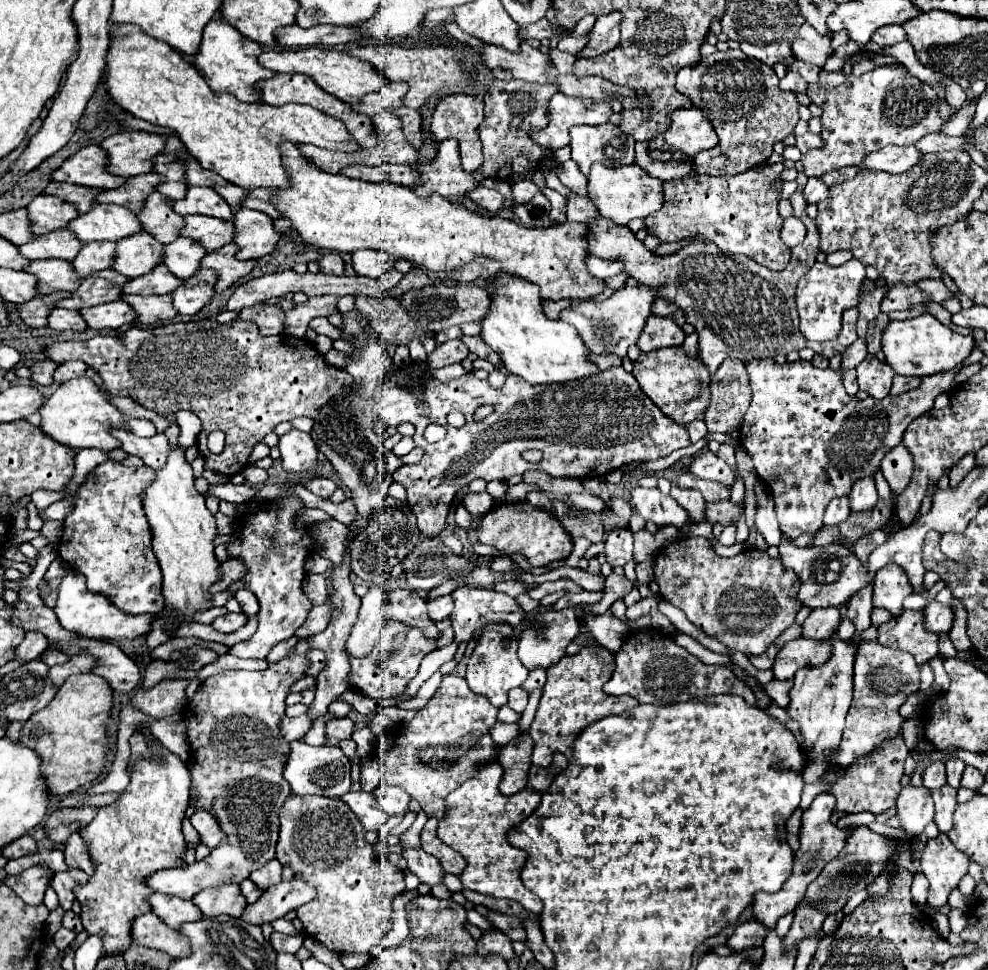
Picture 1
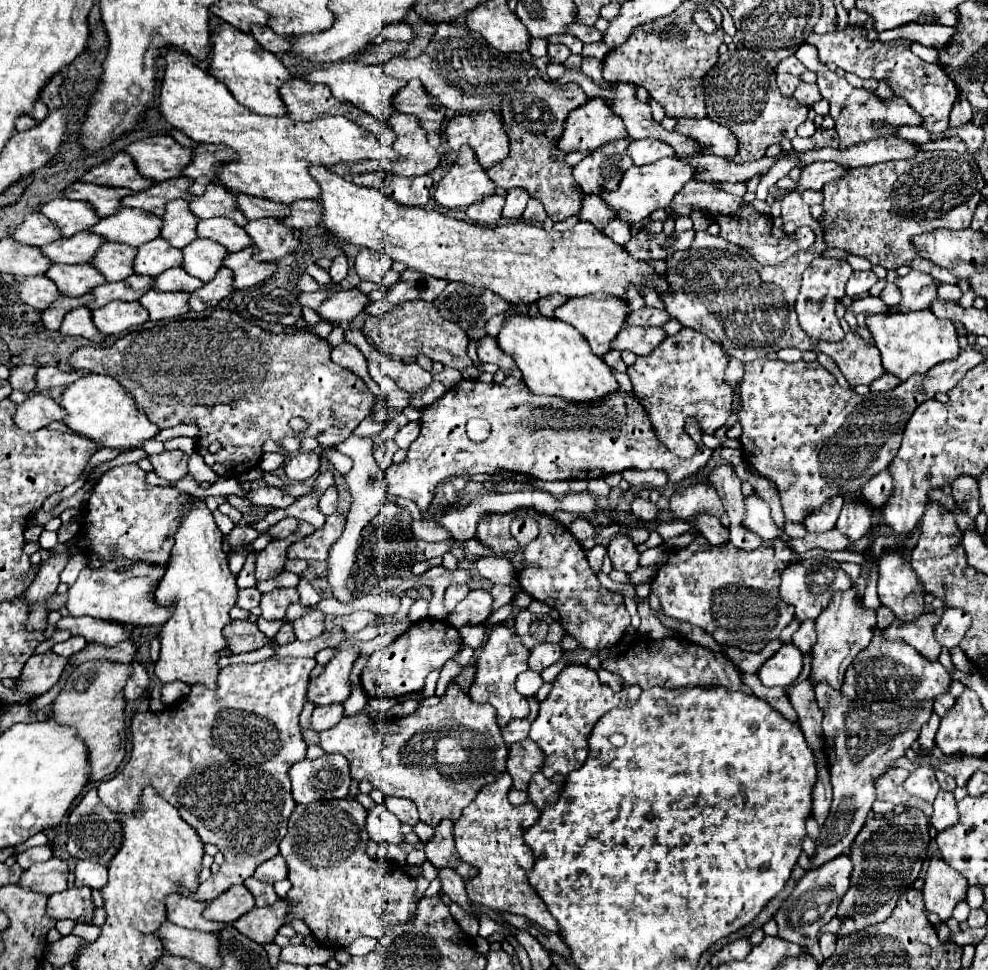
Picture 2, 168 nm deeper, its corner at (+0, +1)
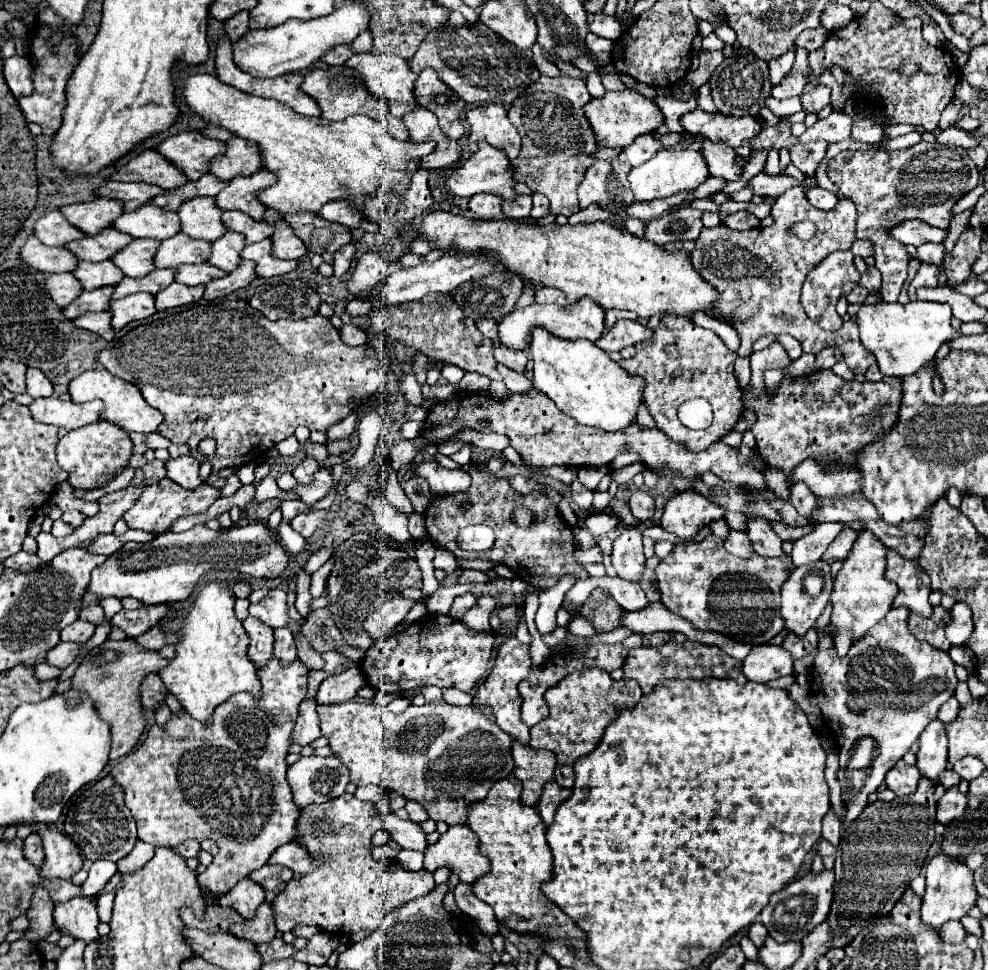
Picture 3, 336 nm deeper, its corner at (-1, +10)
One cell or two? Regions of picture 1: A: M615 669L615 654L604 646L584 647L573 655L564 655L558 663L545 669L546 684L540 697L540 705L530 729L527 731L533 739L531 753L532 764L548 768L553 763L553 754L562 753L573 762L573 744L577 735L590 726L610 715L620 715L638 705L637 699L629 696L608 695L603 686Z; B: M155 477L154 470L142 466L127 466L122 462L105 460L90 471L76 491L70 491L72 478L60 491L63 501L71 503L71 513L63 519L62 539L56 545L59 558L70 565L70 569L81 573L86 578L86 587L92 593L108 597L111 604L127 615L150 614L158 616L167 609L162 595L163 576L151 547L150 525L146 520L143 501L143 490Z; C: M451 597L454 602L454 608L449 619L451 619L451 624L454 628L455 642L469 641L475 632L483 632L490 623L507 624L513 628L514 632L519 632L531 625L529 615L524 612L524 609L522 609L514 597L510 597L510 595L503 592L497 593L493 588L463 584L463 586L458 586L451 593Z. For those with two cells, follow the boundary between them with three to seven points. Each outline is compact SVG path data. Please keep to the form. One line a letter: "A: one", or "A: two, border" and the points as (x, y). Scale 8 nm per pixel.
A: one
B: one
C: one

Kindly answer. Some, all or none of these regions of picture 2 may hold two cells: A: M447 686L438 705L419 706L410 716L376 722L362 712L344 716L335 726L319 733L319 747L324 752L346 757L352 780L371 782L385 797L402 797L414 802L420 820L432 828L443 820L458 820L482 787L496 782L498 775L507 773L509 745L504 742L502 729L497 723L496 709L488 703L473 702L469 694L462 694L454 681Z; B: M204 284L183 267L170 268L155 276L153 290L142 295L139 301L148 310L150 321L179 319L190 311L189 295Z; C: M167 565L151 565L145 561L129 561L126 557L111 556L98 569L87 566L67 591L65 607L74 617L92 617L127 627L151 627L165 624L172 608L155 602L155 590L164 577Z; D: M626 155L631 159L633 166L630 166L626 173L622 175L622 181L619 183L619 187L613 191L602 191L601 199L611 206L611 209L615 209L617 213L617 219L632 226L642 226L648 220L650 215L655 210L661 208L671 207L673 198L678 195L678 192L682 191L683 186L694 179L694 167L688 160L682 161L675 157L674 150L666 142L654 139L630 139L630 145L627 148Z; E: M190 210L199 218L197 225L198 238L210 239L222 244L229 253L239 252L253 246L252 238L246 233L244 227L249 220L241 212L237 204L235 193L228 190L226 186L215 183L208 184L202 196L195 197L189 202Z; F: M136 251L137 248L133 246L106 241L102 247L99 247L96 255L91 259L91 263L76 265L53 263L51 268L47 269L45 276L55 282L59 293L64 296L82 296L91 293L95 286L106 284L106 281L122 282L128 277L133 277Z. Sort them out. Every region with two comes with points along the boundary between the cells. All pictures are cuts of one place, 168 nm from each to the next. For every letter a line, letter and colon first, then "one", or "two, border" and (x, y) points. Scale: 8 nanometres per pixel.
A: one
B: two, border (153, 290), (185, 291), (189, 294)
C: one
D: two, border (674, 156), (662, 157), (643, 165), (633, 165)
E: two, border (199, 219), (223, 216), (243, 227)
F: two, border (90, 265), (99, 272), (106, 280)

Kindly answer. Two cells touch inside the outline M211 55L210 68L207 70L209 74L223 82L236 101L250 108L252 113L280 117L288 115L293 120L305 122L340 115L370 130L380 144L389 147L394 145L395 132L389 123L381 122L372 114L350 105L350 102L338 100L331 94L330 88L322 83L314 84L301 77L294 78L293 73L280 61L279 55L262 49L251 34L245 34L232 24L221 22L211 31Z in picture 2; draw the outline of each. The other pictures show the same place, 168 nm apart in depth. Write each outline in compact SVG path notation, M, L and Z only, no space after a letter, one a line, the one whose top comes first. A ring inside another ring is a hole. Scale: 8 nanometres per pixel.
M221 22L216 29L211 31L211 62L209 74L224 83L236 101L247 106L252 113L266 116L287 116L287 106L279 97L279 87L290 81L293 73L288 71L279 55L266 51L259 46L251 34Z
M292 77L290 81L283 83L283 86L279 87L279 97L283 100L283 105L287 106L287 115L293 120L310 122L317 118L324 116L344 116L352 122L370 130L370 133L375 134L375 138L378 138L378 142L384 146L393 147L395 141L395 132L392 131L389 123L381 122L378 118L372 116L372 114L359 110L354 105L350 105L350 102L343 102L338 100L331 94L330 88L322 83L307 82L307 80L301 77Z

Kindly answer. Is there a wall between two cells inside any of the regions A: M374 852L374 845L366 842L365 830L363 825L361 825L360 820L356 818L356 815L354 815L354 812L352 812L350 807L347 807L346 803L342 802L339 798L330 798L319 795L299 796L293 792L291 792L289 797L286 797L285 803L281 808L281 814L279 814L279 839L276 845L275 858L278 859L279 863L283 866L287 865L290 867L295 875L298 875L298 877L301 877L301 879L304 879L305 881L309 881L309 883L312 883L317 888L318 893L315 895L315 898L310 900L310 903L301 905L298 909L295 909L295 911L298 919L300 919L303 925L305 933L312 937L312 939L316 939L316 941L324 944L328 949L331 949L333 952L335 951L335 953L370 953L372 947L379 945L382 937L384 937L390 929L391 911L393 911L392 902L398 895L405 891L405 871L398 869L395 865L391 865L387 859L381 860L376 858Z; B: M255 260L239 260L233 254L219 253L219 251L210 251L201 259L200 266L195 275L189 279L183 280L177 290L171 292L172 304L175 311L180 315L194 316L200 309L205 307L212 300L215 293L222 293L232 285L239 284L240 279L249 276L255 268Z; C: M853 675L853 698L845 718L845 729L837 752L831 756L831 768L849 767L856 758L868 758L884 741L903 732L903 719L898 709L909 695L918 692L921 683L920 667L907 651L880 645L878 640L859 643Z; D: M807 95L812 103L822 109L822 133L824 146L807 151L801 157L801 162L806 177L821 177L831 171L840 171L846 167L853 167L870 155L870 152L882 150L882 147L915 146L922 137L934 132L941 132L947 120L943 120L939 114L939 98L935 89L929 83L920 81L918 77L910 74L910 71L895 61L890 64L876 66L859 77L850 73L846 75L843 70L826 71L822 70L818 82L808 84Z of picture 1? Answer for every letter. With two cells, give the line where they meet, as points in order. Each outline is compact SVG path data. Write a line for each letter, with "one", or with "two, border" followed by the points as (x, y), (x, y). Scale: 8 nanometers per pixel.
A: one
B: two, border (201, 268), (210, 268), (216, 274), (213, 284), (215, 292)
C: one
D: one

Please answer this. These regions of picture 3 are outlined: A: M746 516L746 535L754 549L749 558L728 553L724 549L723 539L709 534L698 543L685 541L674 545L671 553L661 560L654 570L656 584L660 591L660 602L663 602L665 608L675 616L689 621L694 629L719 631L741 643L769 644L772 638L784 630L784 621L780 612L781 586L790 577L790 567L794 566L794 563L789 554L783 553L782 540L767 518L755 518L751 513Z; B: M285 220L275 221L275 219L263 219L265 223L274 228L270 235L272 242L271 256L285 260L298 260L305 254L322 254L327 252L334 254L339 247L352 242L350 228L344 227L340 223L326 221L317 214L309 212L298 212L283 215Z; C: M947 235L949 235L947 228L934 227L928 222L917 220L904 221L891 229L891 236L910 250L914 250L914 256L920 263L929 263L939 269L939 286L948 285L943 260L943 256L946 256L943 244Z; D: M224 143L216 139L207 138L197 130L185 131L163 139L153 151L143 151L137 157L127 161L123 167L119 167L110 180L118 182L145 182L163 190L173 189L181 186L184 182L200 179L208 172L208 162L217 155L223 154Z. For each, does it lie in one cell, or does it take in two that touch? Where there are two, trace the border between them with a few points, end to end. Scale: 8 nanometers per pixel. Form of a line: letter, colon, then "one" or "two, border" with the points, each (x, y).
A: two, border (754, 552), (766, 556), (776, 556), (783, 553)
B: two, border (284, 220), (302, 240), (309, 252)
C: two, border (942, 244), (930, 241), (923, 242), (913, 249)
D: two, border (153, 150), (158, 152), (188, 179)

